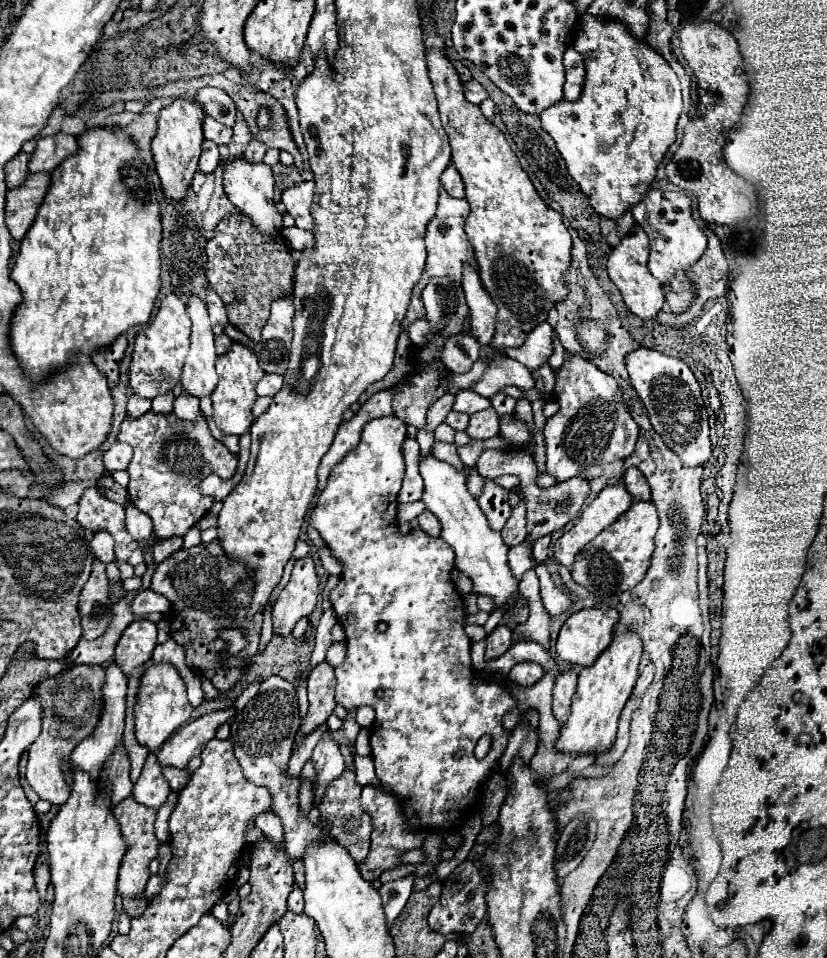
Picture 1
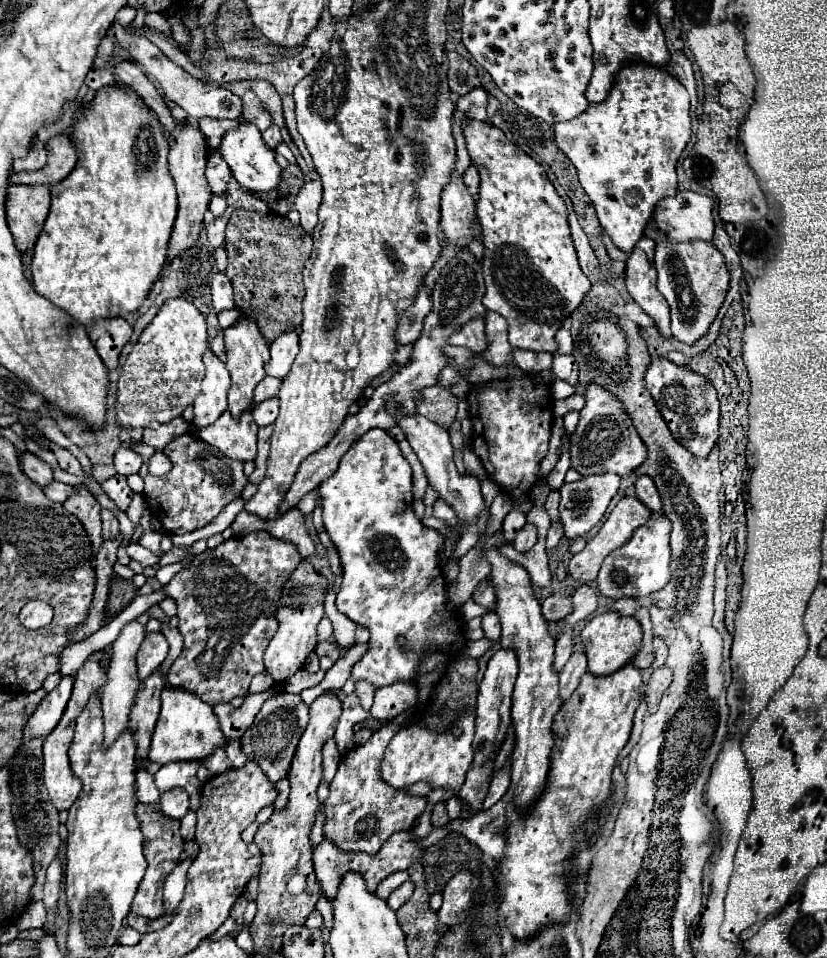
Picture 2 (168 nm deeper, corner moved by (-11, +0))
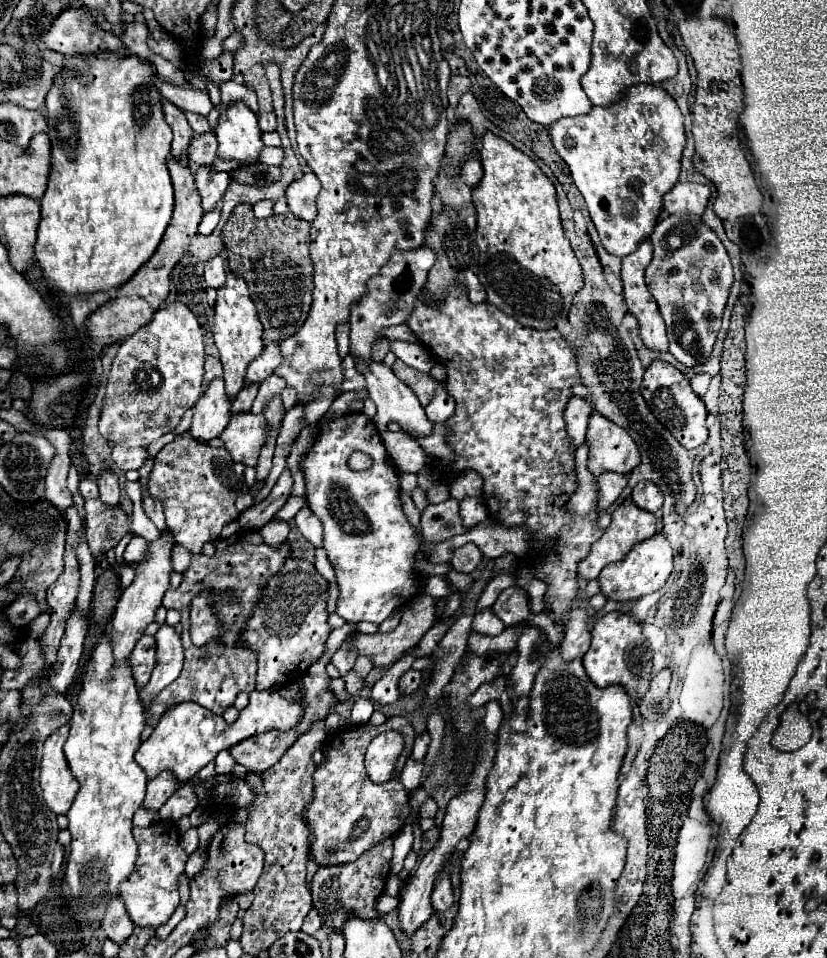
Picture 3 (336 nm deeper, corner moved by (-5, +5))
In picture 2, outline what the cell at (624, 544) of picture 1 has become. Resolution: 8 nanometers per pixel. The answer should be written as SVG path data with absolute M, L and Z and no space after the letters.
M651 516L643 526L635 528L631 538L613 550L605 560L597 576L597 588L607 598L639 598L661 590L669 582L669 532L671 520L667 516Z

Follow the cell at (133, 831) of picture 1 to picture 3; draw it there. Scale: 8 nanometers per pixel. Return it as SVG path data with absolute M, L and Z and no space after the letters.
M159 821L145 829L135 827L133 837L139 847L137 865L135 865L133 873L129 875L129 879L119 885L119 893L121 893L127 913L131 915L135 925L157 929L159 925L169 921L169 917L173 915L173 911L179 905L179 877L185 871L185 863L187 863L189 855L183 851L183 847L179 851L181 835L179 835L177 825L173 827L173 825Z

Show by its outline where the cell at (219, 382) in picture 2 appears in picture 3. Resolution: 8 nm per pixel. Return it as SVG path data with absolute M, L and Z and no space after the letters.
M215 379L207 393L199 397L199 401L193 407L193 425L191 425L191 437L197 439L197 443L209 443L219 437L219 433L225 431L225 425L229 425L231 415L231 399L225 393L223 379Z

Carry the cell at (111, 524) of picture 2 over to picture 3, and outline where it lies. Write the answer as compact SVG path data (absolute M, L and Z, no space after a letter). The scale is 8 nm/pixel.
M111 467L105 469L105 471L99 475L97 483L99 483L99 493L101 493L99 499L101 499L103 503L107 503L107 505L117 505L117 503L119 503L119 493L121 493L121 489L119 489L119 483L117 483L117 475L111 471Z

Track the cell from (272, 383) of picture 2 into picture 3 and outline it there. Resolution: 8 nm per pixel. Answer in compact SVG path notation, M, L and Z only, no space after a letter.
M257 383L247 385L245 389L241 389L241 393L233 399L233 415L237 415L237 413L247 413L247 411L251 409L251 403L253 403L253 399L255 399L255 395L257 395L257 389L259 389Z

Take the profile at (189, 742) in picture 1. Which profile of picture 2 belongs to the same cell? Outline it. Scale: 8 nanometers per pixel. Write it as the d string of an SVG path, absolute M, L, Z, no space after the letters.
M169 762L159 768L155 774L155 784L161 792L171 790L175 786L181 786L187 790L191 798L191 808L197 810L199 806L199 780L197 780L197 768L203 762Z

